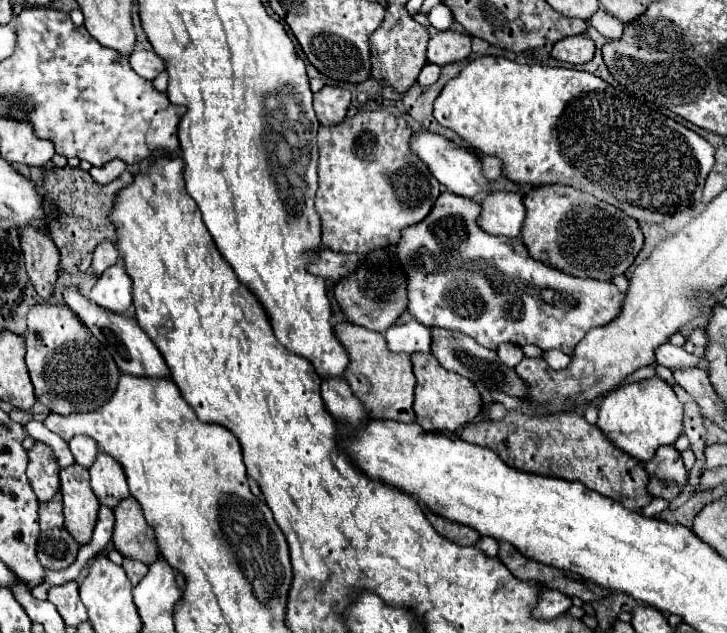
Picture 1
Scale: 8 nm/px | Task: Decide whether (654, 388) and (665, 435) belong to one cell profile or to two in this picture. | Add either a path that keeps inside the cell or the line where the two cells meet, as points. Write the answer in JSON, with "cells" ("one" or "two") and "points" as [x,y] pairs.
{"cells":"one","points":[[657,434]]}

